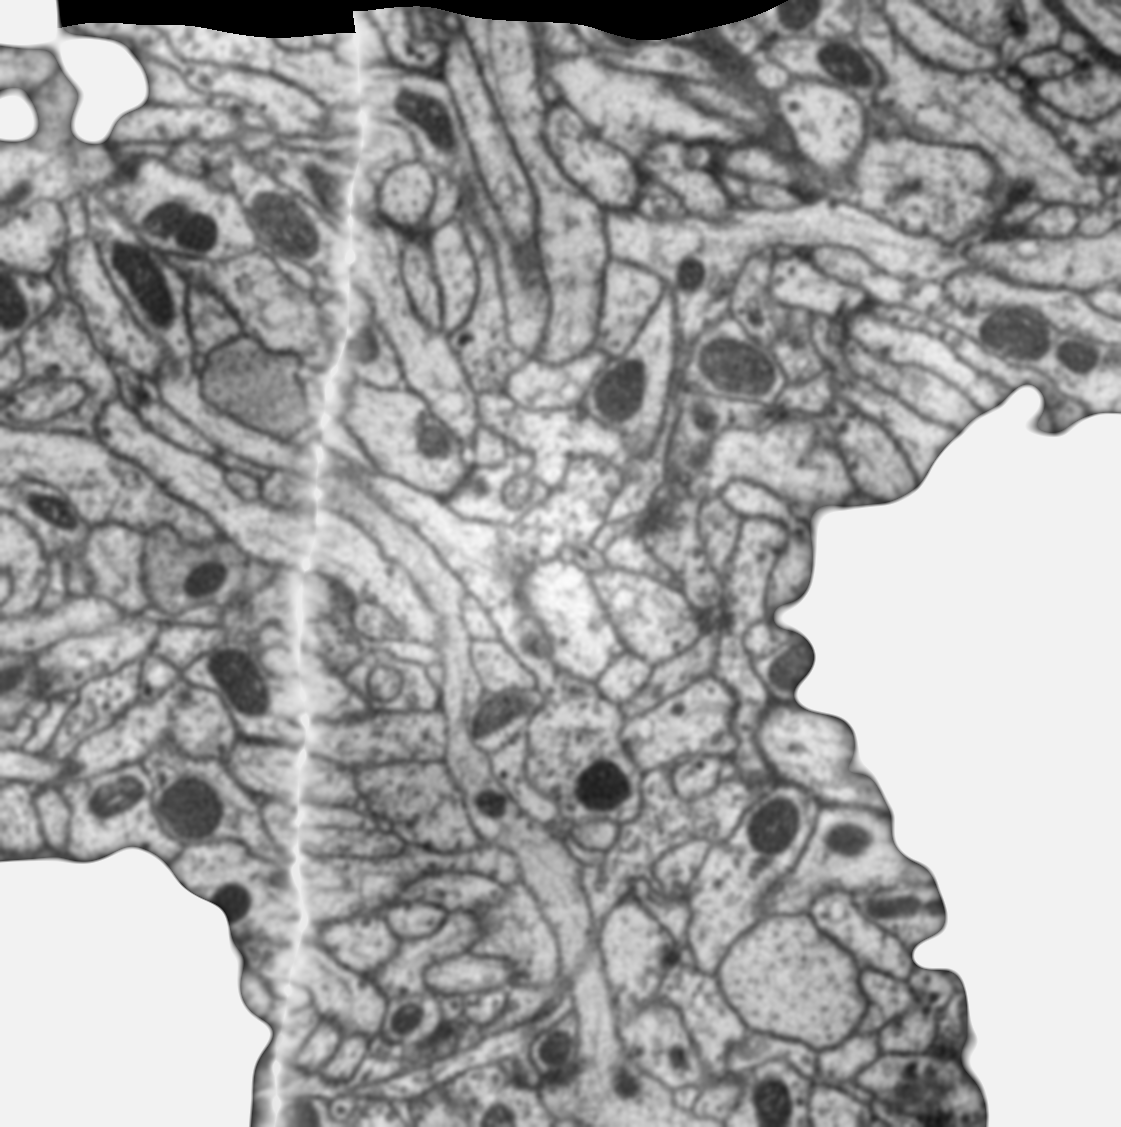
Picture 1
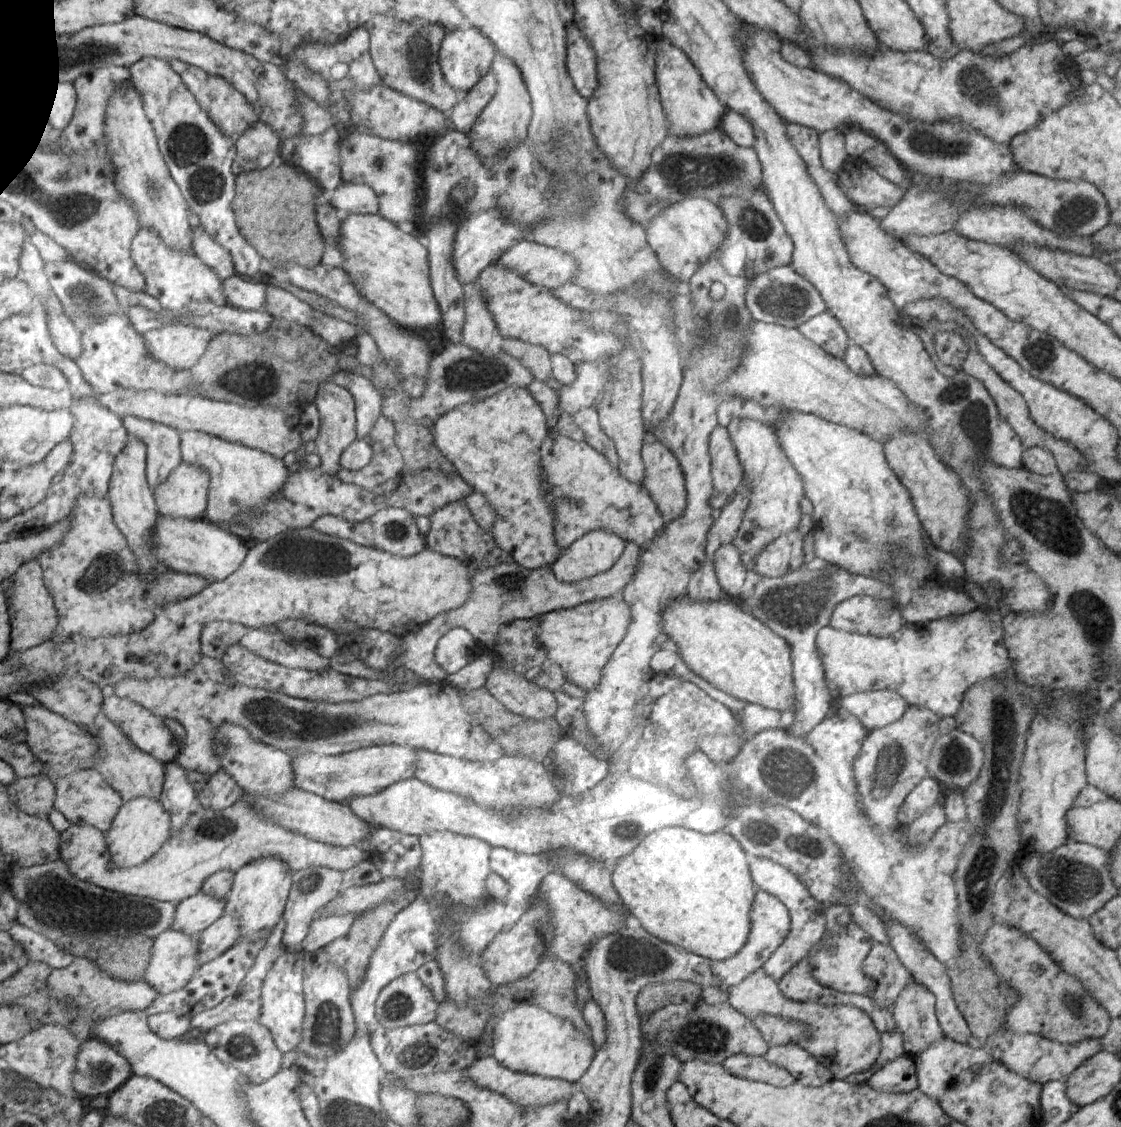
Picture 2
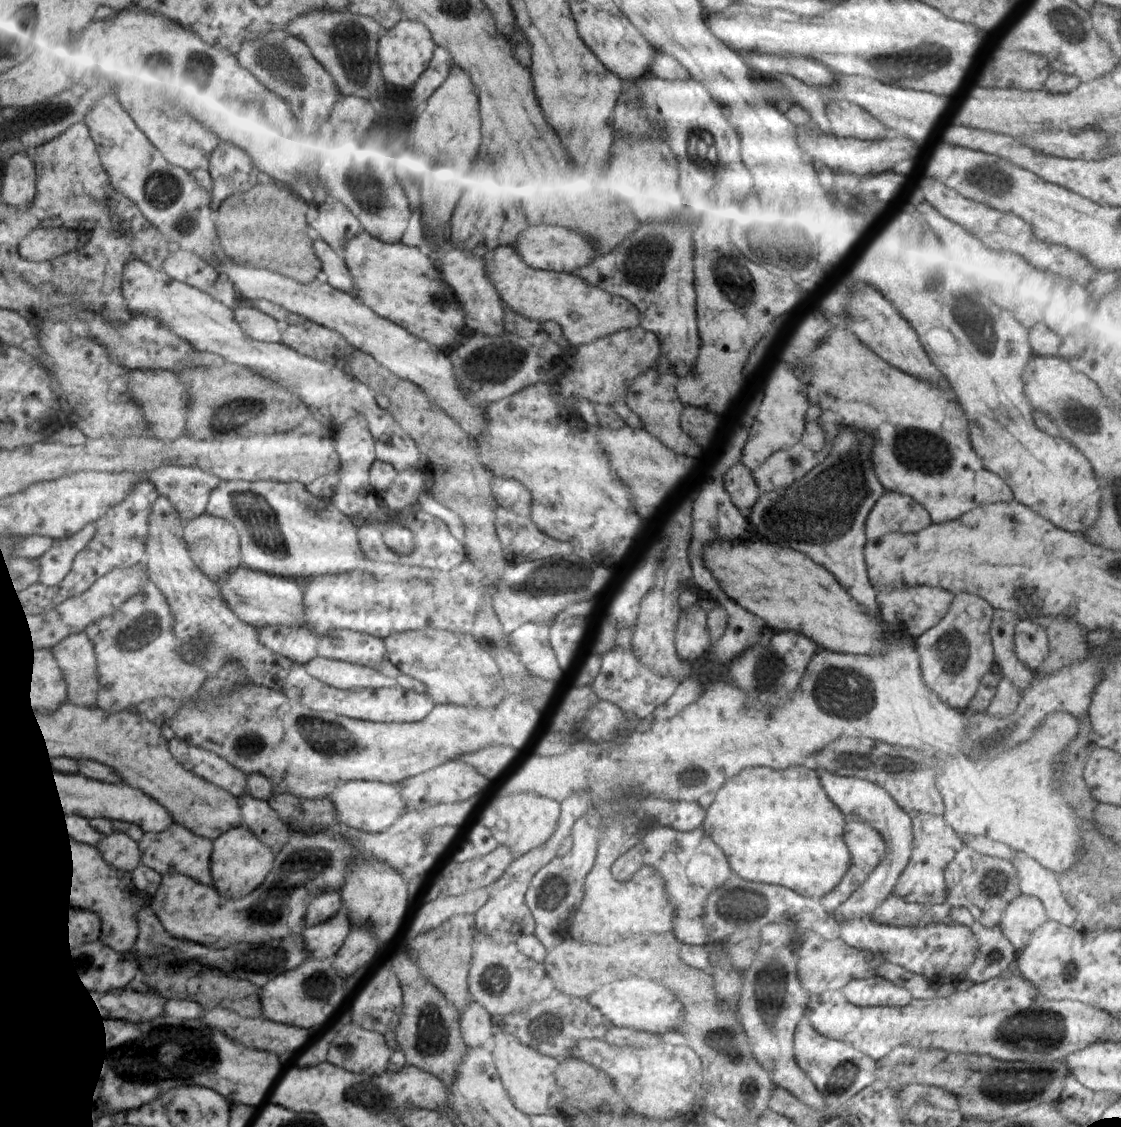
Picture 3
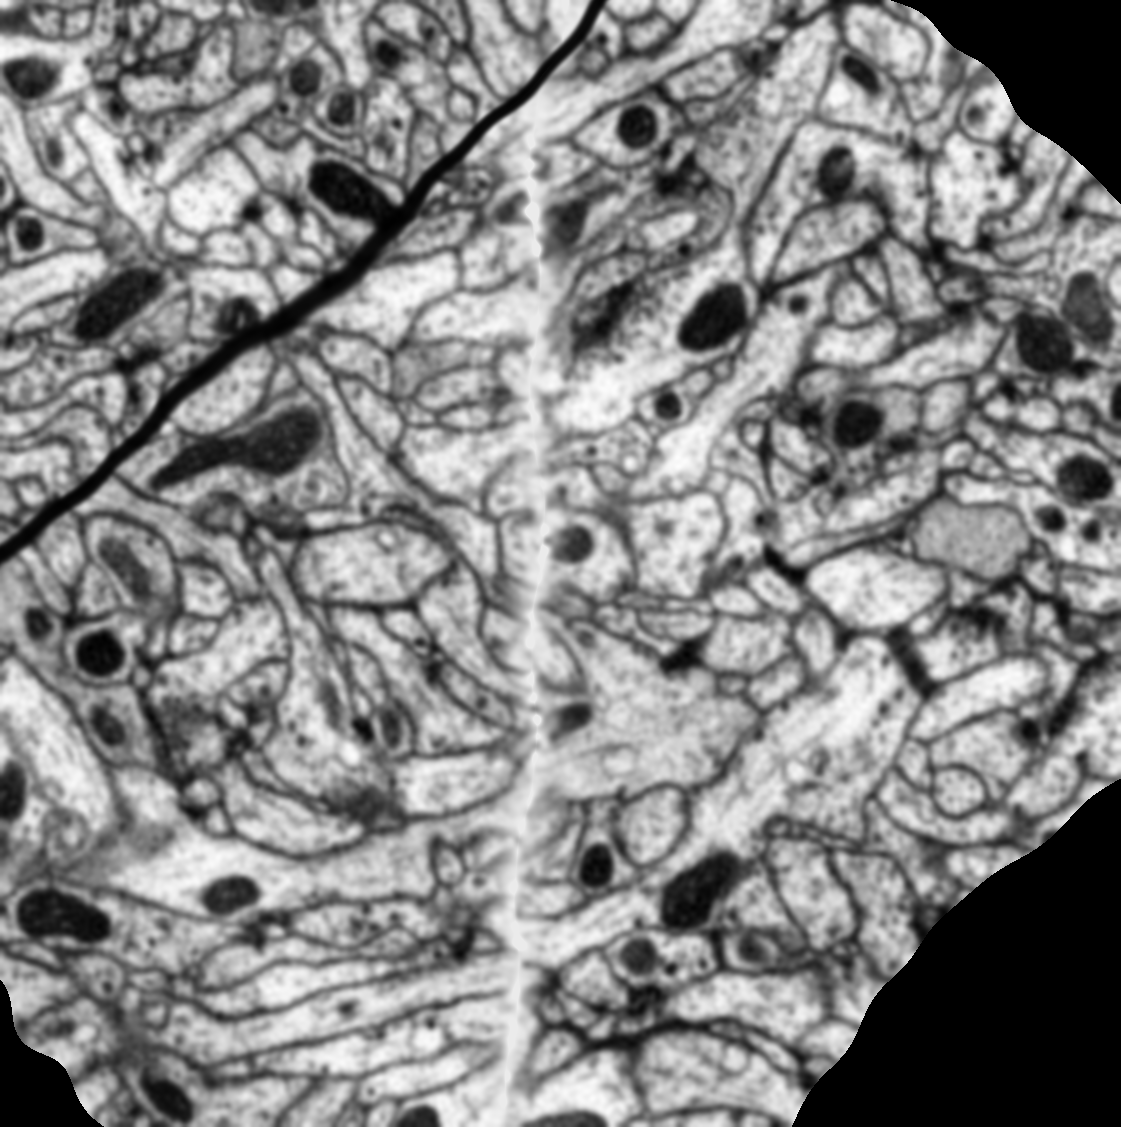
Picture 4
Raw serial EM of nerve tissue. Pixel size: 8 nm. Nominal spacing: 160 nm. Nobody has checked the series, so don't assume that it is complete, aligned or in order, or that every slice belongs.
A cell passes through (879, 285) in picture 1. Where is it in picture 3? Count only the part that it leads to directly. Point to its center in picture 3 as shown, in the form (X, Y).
(846, 119)

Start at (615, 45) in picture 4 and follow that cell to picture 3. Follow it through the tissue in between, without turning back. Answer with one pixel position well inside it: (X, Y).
(256, 815)

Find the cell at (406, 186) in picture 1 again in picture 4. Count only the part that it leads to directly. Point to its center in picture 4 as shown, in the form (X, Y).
(955, 791)

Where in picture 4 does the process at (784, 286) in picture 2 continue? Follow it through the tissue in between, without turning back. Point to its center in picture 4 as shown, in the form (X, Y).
(552, 861)

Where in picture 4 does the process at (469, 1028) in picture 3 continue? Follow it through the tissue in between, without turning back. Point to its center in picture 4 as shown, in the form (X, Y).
(388, 119)

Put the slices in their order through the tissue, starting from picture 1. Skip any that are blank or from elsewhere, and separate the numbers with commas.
1, 3, 2, 4

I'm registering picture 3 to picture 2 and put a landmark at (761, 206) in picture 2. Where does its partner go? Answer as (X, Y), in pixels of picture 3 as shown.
(725, 150)

